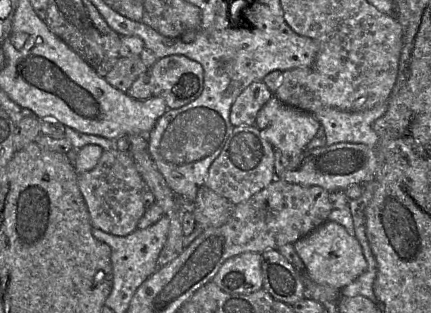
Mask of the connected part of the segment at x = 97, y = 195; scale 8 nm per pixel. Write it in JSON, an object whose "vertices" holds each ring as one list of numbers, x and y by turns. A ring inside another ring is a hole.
{"vertices":[[114,150,103,151,97,165,90,171,78,175,78,187,86,203,92,227,115,236,127,236,137,228,144,213,156,203,155,197,138,173,130,155]]}

